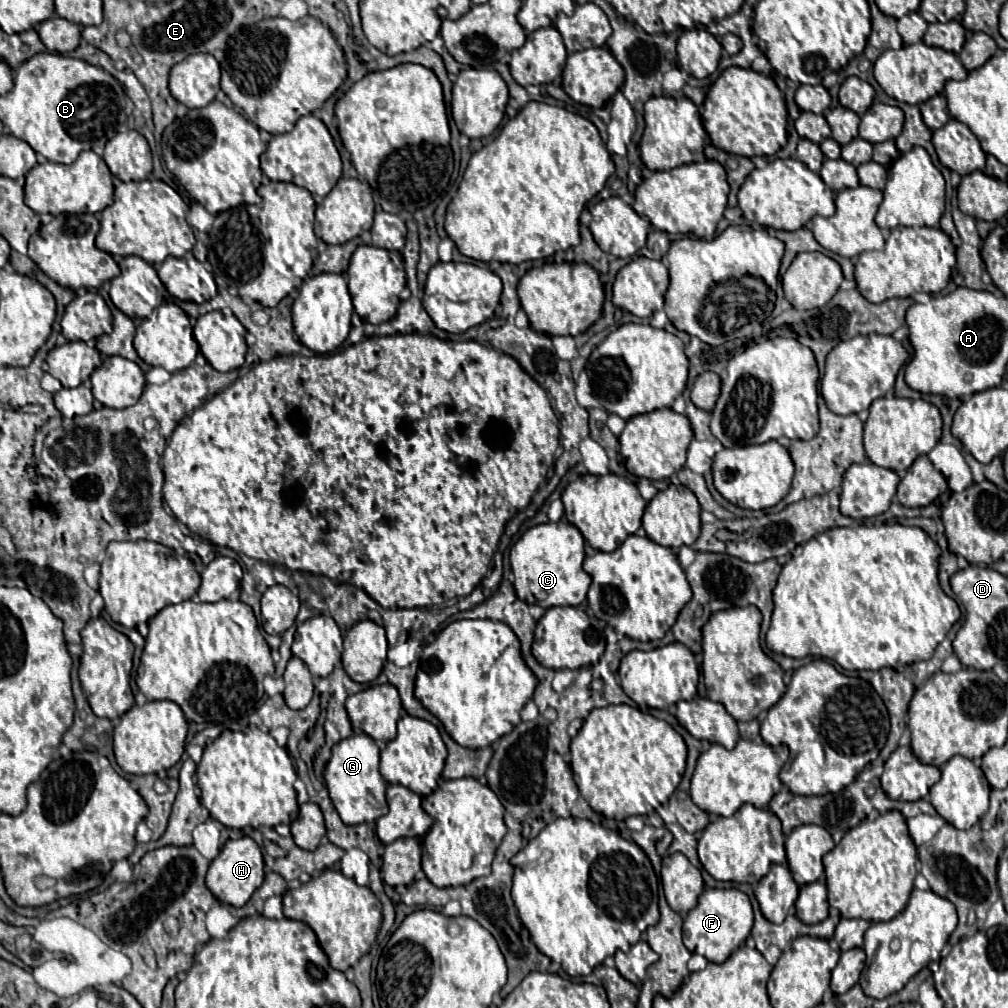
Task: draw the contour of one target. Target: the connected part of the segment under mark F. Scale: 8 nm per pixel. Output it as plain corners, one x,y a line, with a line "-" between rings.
706,889
698,899
696,909
684,919
684,945
712,963
724,963
750,937
752,925
754,913
746,893
738,889

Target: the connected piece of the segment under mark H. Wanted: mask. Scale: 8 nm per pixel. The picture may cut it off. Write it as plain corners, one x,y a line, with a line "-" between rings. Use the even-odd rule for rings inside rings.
242,837
238,841
228,841
220,855
210,863
210,869
206,873
206,885
212,891
212,895
232,907
242,907
252,897
252,893
262,885
264,881
264,861
260,847
254,839

